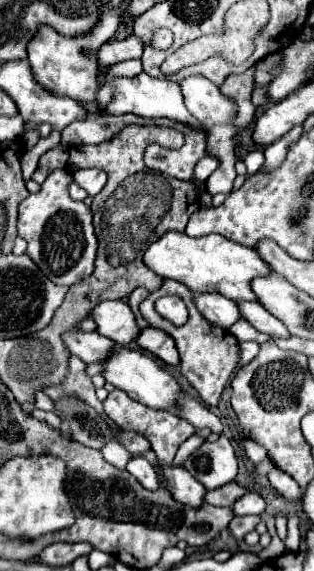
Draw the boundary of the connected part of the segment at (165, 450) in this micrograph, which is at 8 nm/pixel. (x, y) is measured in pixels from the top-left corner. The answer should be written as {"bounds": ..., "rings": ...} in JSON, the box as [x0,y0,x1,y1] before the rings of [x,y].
{"bounds":[103,388,195,466],"rings":[[[117,388],[113,392],[109,392],[109,396],[103,400],[103,408],[105,408],[105,414],[109,414],[109,418],[113,422],[117,422],[123,430],[133,430],[133,432],[143,434],[151,442],[151,448],[157,454],[157,460],[161,466],[169,466],[177,454],[177,448],[195,432],[195,428],[187,420],[179,418],[177,414],[143,406],[143,404],[131,400],[123,390],[117,390]]]}

